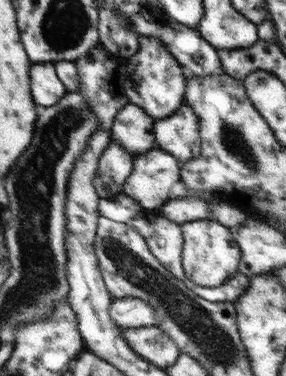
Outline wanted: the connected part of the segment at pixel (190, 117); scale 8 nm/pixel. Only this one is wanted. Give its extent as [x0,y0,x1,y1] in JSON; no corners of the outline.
[153,102,202,165]

